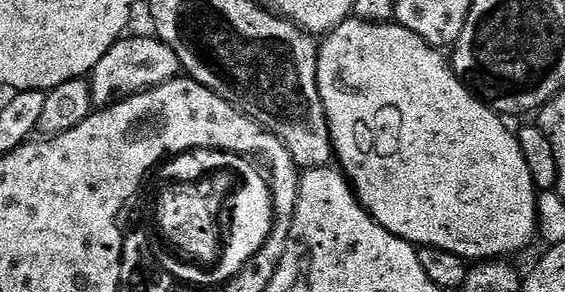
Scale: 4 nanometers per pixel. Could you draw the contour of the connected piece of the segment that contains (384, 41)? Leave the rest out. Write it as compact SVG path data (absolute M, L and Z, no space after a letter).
M348 18L339 28L332 29L323 40L326 41L321 41L317 49L319 98L324 102L324 114L330 124L334 156L341 159L339 165L350 180L355 195L378 224L410 244L448 250L470 262L512 256L512 253L524 249L535 240L538 231L538 197L528 162L524 162L524 154L518 145L517 135L513 131L509 132L506 129L507 121L483 103L454 73L451 61L447 57L445 60L442 57L445 55L439 49L403 24L374 24L370 20L357 18Z

